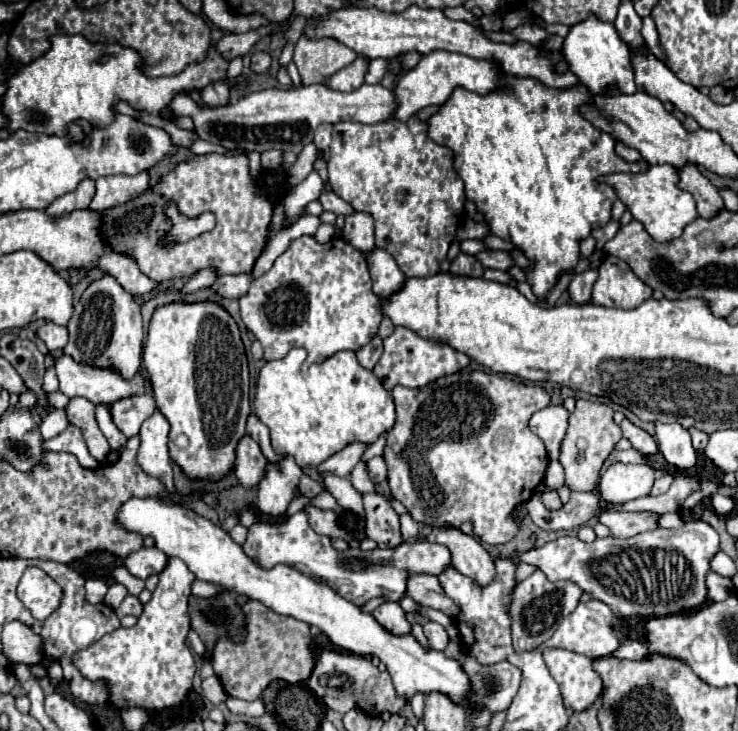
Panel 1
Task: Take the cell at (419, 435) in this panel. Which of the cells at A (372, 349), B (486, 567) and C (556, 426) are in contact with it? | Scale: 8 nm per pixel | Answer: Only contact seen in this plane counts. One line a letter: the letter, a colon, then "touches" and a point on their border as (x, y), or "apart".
A: apart
B: touches (443, 528)
C: touches (536, 434)

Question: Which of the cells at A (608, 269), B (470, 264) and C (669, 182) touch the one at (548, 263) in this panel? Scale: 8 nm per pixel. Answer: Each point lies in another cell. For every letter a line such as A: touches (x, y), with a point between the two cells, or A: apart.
A: apart
B: apart
C: touches (619, 172)

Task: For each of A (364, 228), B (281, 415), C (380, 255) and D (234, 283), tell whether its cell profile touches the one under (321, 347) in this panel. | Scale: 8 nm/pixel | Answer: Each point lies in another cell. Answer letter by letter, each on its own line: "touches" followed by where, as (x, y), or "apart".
A: touches (352, 246)
B: touches (306, 355)
C: touches (371, 279)
D: touches (247, 291)

